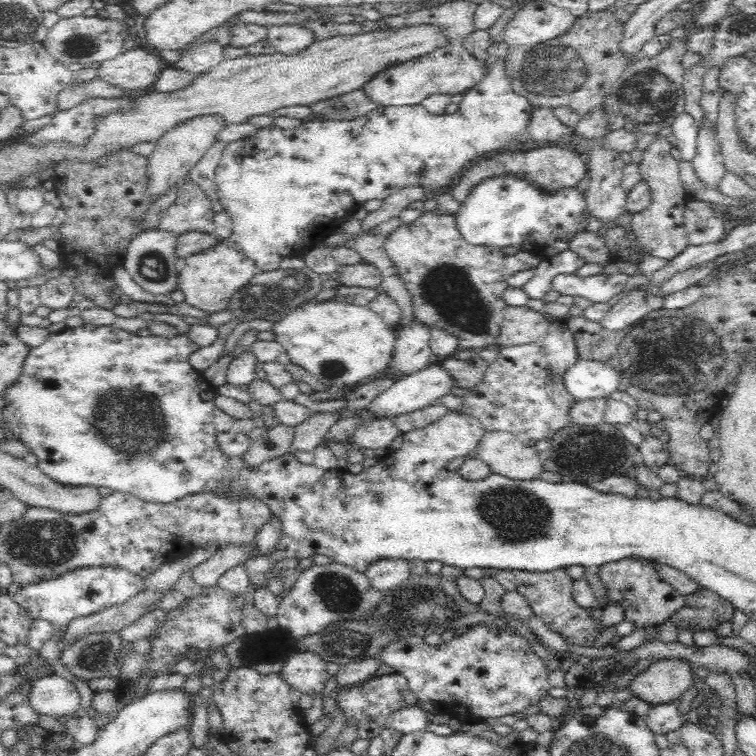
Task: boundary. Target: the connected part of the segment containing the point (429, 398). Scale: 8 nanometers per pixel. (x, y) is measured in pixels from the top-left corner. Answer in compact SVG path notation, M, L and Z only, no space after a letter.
M434 361L426 368L402 377L398 382L392 385L392 388L388 388L386 392L380 393L380 396L376 396L376 398L372 400L372 404L368 406L368 409L378 412L378 415L396 417L399 414L411 413L421 408L426 408L426 406L433 405L440 400L442 396L450 394L454 387L454 379L452 379L450 372L442 367L442 363Z

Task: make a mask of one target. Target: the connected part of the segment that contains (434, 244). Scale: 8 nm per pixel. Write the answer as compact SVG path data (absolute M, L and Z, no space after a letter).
M426 211L414 222L400 224L384 241L384 250L392 265L398 271L398 279L402 281L411 298L413 316L431 328L440 328L456 335L460 349L482 350L487 347L498 348L500 326L504 322L504 309L507 307L503 294L508 280L523 271L533 271L540 265L543 254L518 251L515 255L503 255L497 246L476 246L468 244L458 230L455 215L447 215L435 211Z

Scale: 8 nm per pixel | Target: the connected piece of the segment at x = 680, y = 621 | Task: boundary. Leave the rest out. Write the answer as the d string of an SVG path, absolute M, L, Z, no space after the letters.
M700 590L696 595L685 597L685 608L672 614L670 621L692 632L697 630L714 631L721 624L732 618L735 609L729 601L724 600L710 590Z

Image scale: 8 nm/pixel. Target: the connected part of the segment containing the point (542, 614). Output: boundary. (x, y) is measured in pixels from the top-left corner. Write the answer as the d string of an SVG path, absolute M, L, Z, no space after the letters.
M556 569L546 573L513 570L514 589L526 598L536 618L537 627L546 627L558 633L567 643L589 647L594 644L596 631L589 610L576 603L573 594L575 580L567 569Z

